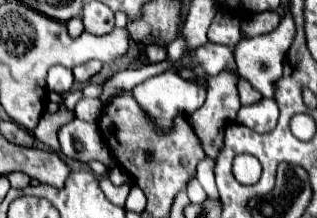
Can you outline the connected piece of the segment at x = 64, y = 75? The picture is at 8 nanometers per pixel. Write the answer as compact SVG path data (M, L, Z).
M55 65L53 69L49 69L49 75L47 75L47 89L49 91L55 91L55 93L69 93L73 87L73 73L71 69L63 67L63 65Z

